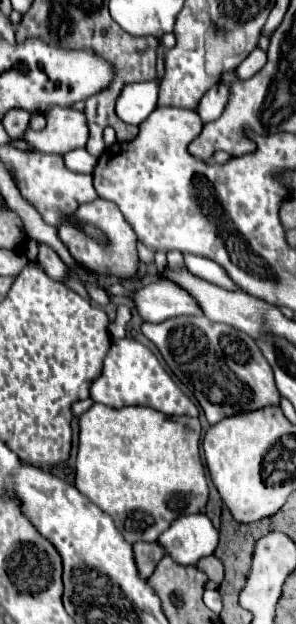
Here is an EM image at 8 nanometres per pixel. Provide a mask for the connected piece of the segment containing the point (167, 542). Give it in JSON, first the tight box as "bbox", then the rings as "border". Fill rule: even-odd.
{"bbox":[159,514,219,564],"border":[[[205,514],[181,516],[173,526],[161,534],[159,542],[167,554],[179,564],[195,564],[203,556],[215,552],[219,532]]]}

